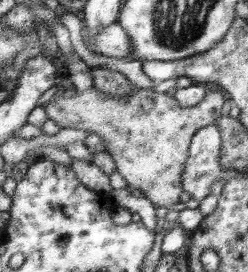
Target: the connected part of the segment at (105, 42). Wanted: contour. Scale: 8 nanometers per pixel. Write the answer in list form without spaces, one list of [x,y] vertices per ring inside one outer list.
[[[83,21],[81,37],[87,48],[98,54],[111,56],[111,58],[131,59],[132,44],[129,40],[129,34],[126,34],[118,22],[99,31],[99,33],[89,33]]]

